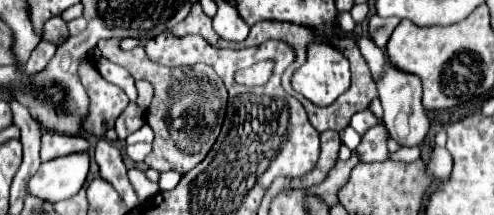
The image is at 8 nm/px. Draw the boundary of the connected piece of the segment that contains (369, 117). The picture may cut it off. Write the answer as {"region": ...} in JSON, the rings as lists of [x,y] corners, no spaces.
{"region":[[[365,109],[365,111],[359,111],[353,119],[351,119],[351,127],[359,133],[359,135],[363,135],[369,127],[375,127],[375,125],[381,125],[383,121],[377,117],[377,115],[373,115],[369,109]]]}

